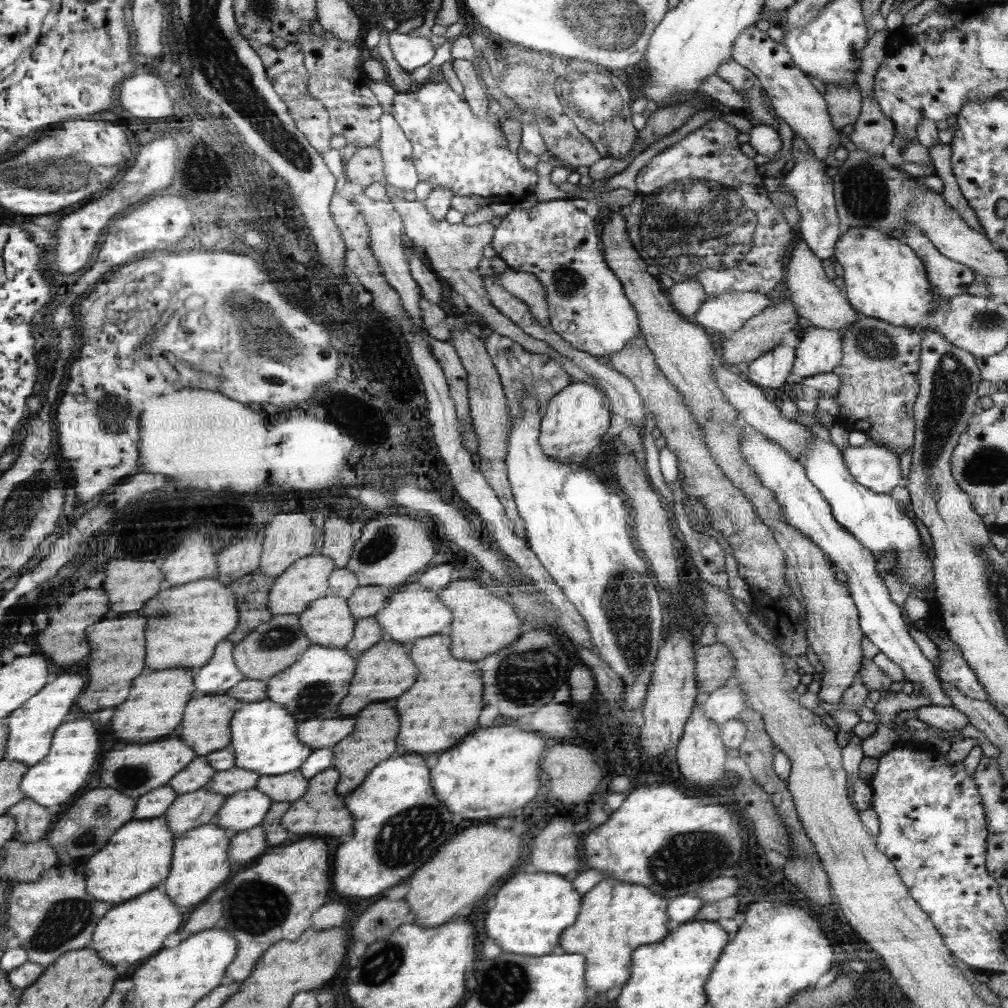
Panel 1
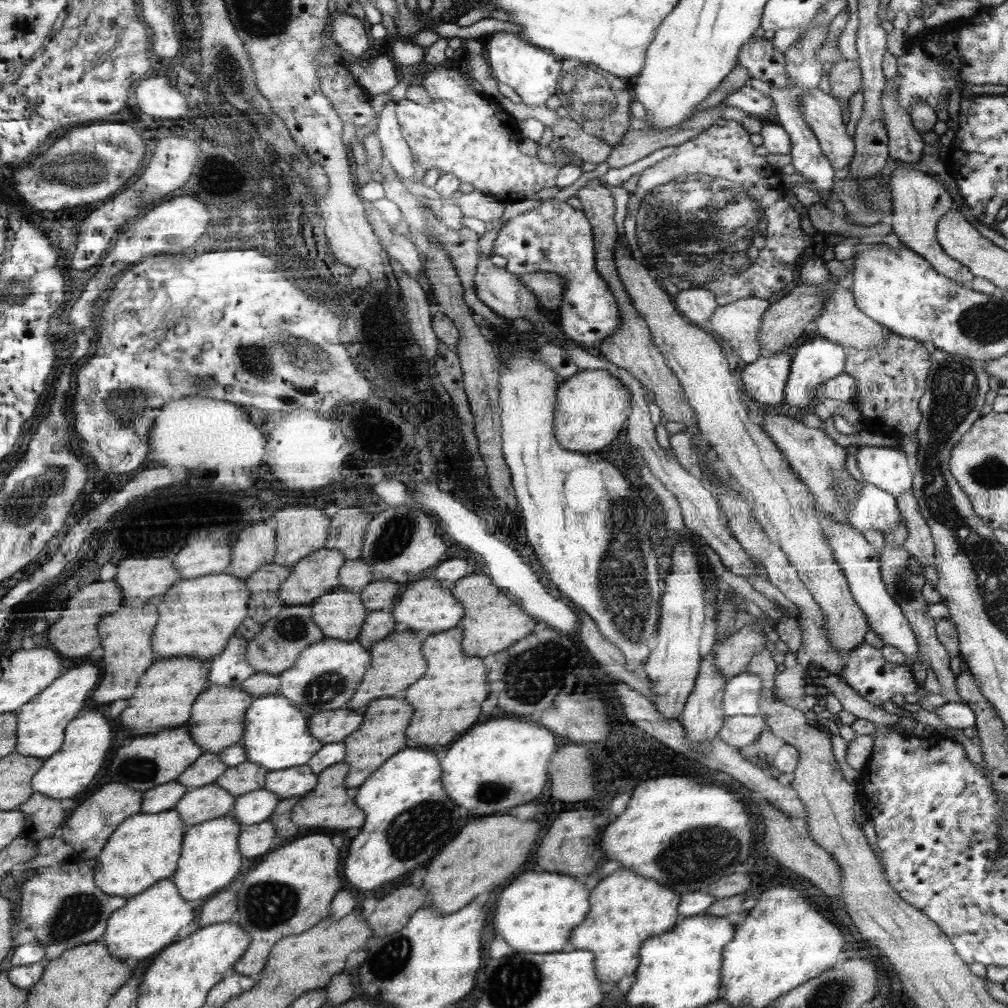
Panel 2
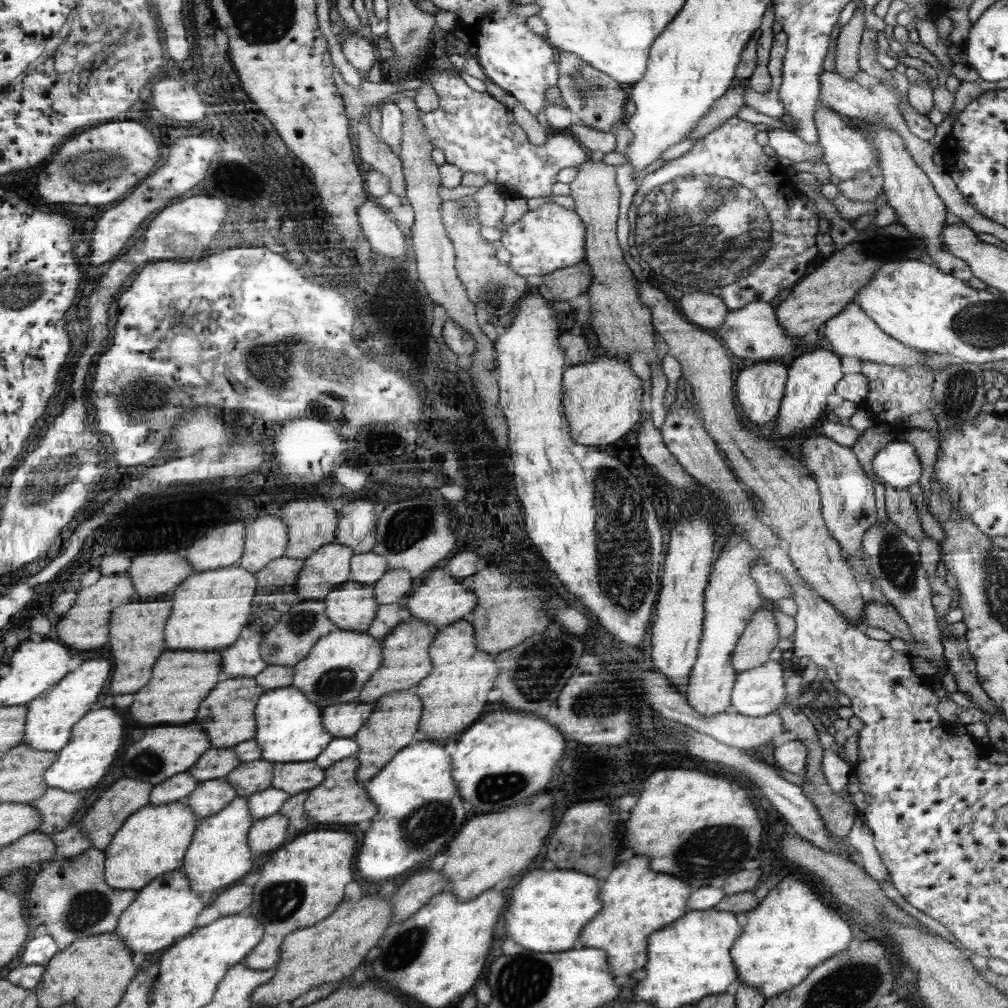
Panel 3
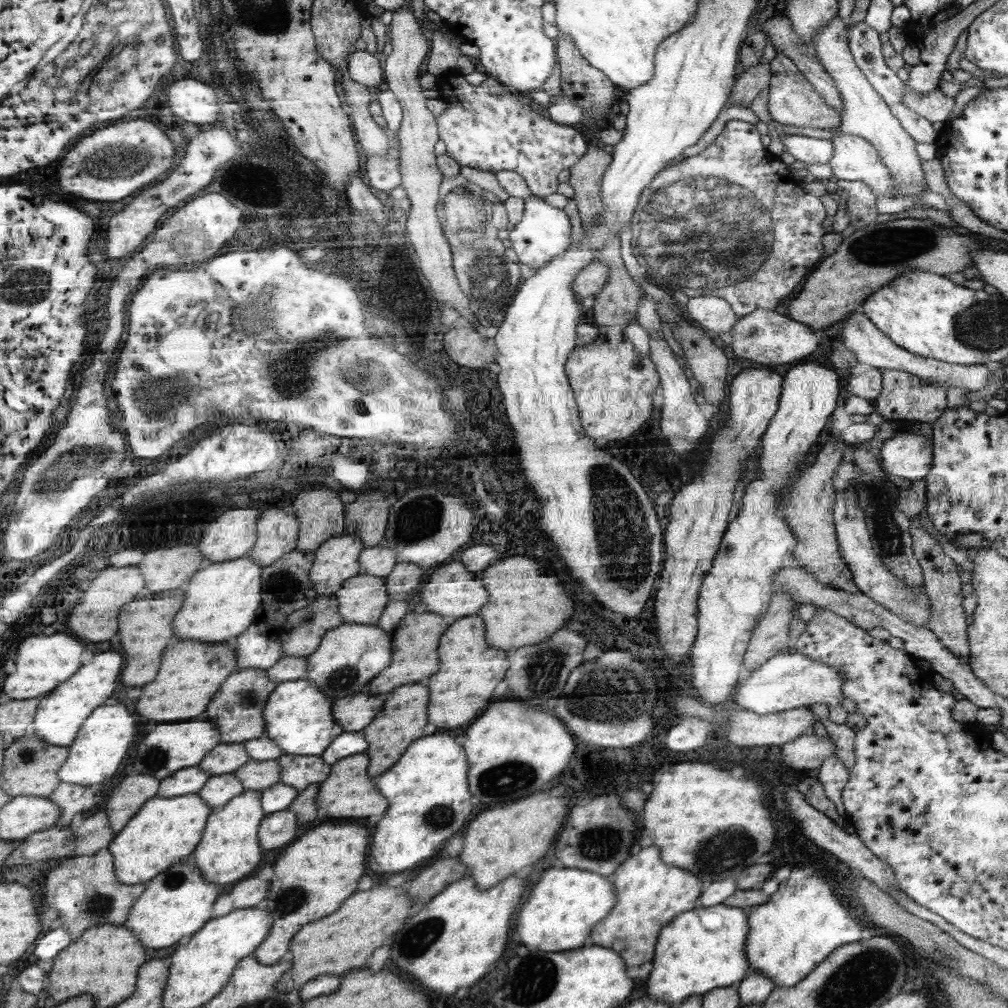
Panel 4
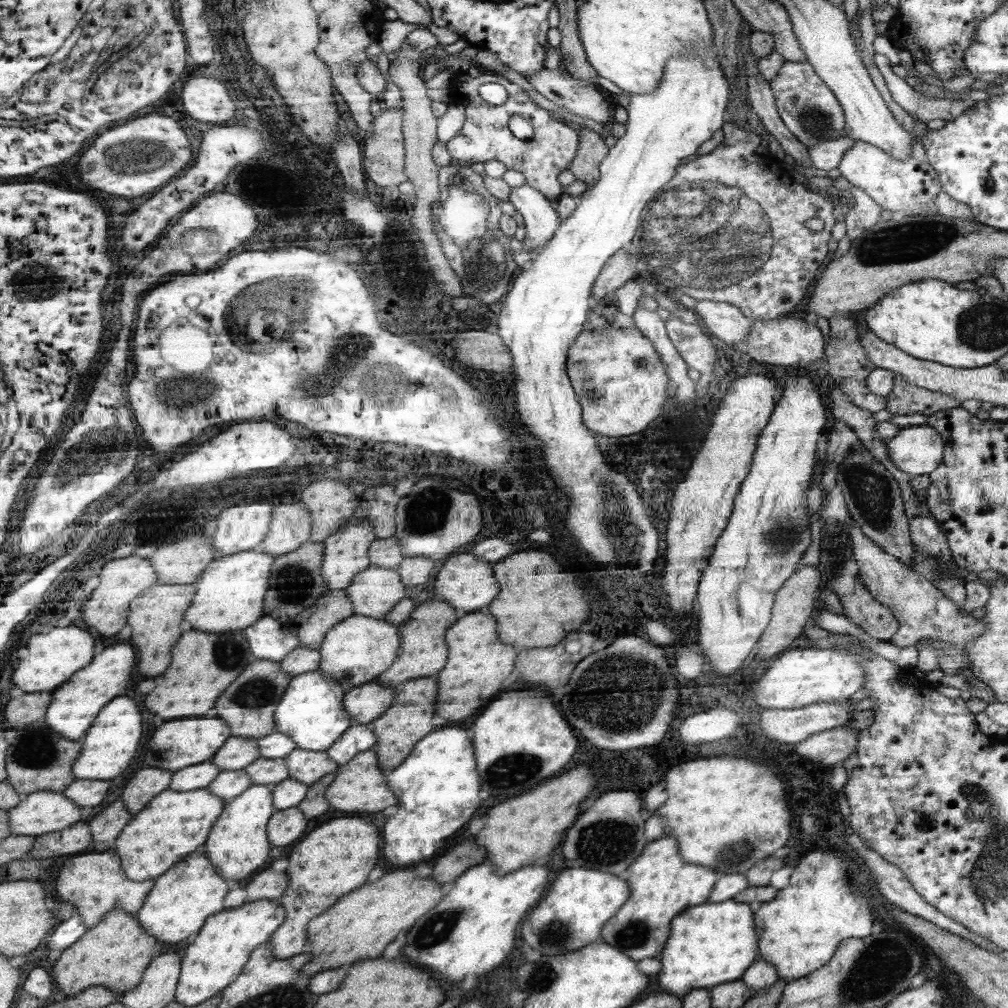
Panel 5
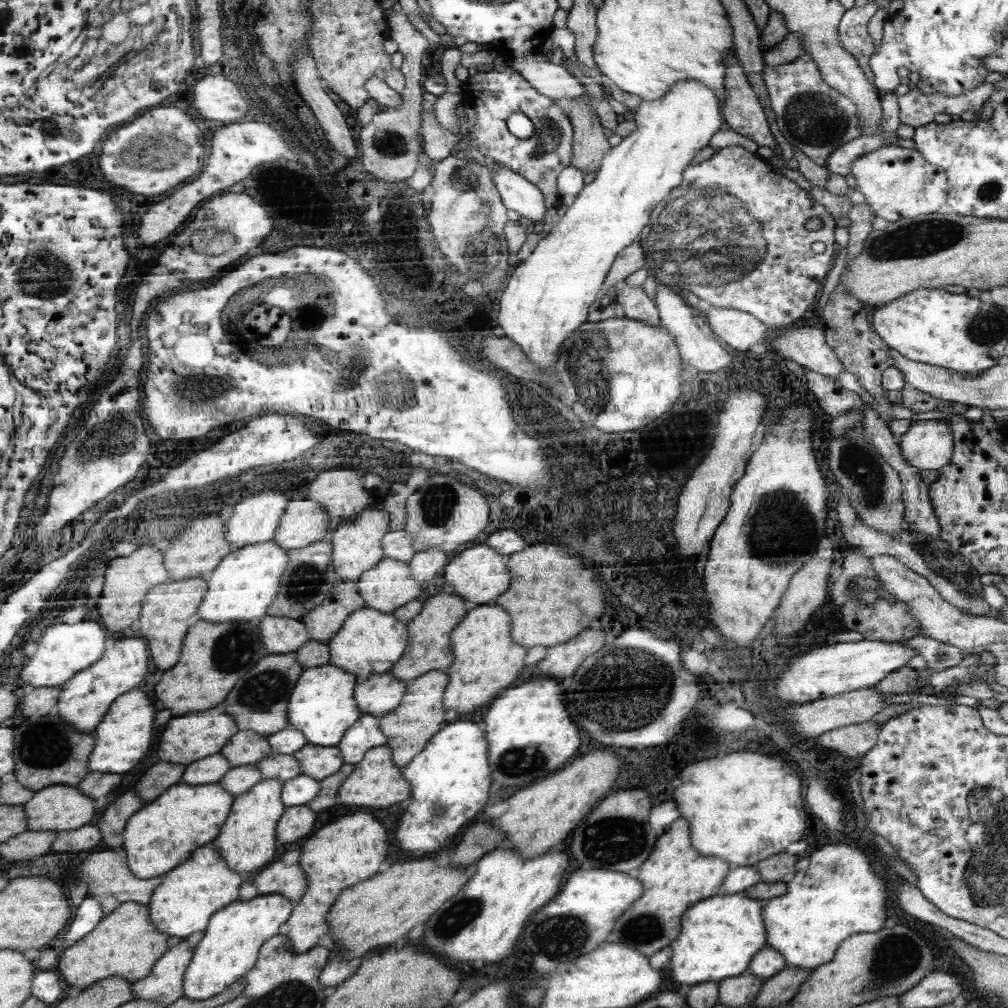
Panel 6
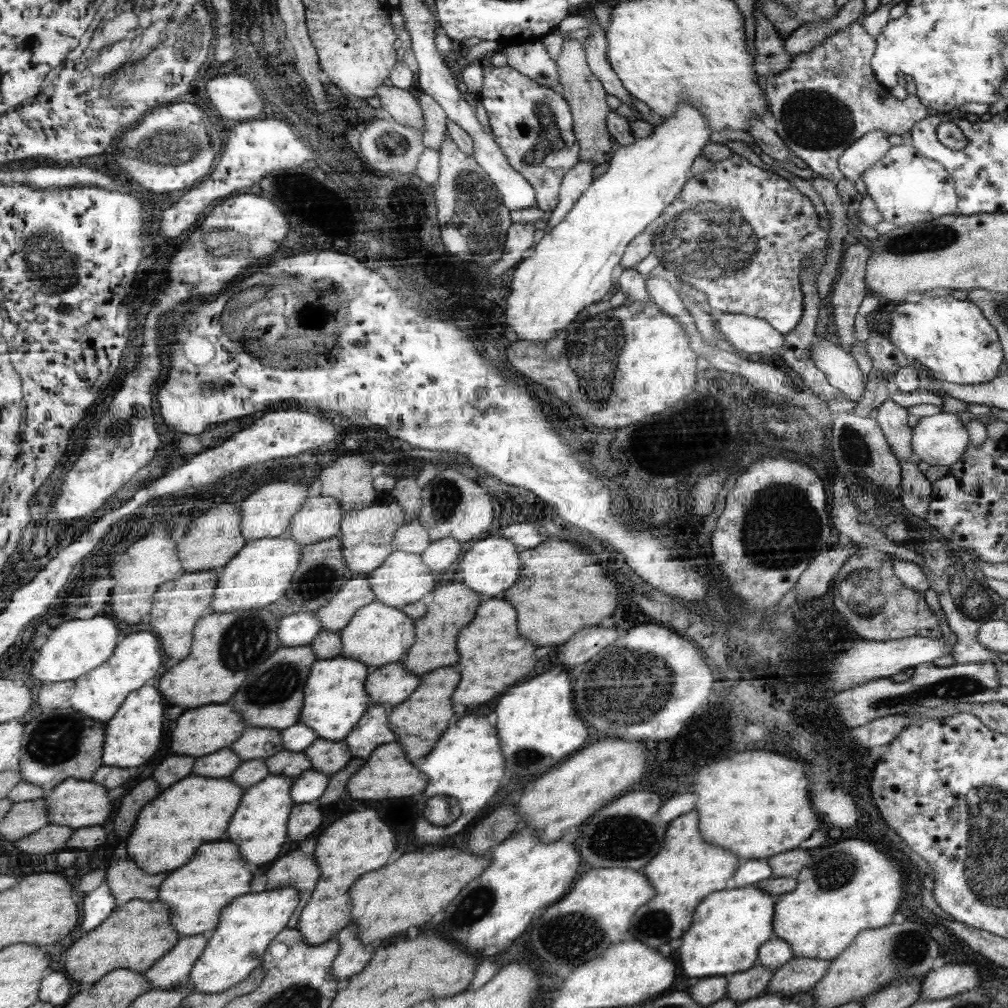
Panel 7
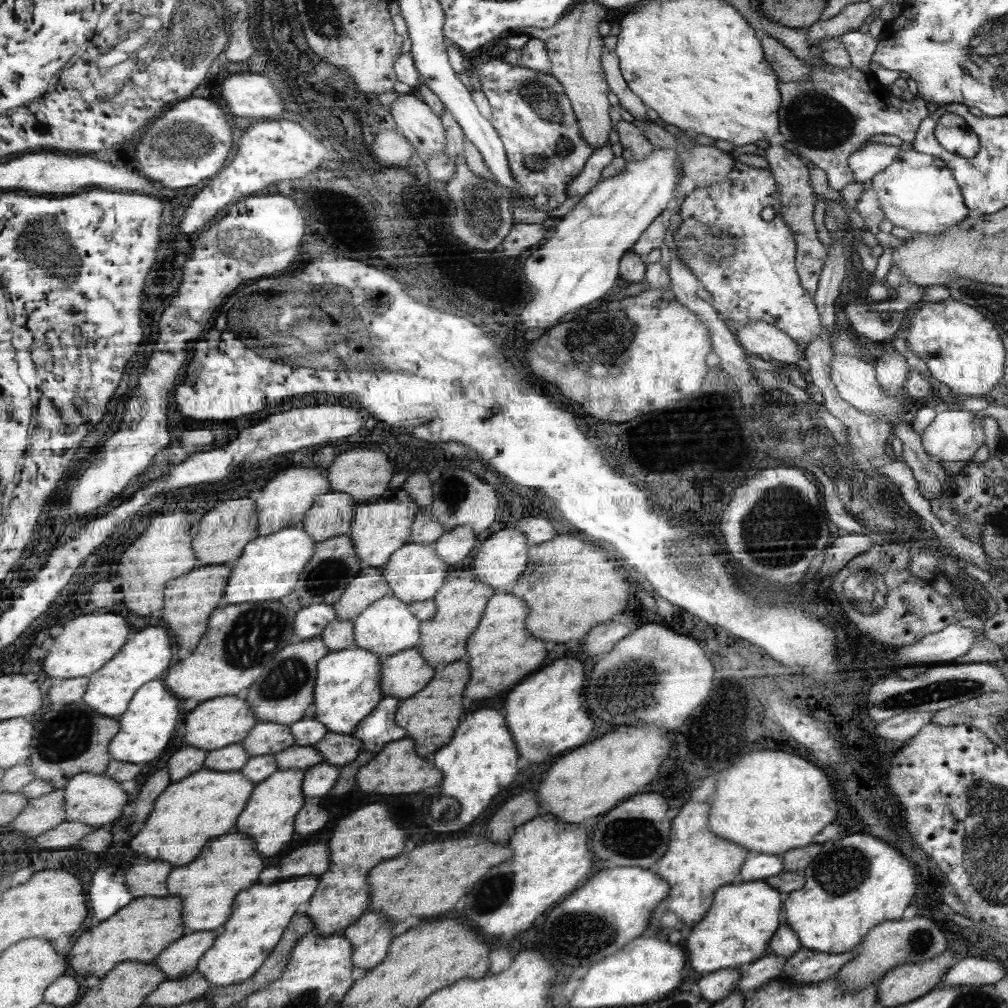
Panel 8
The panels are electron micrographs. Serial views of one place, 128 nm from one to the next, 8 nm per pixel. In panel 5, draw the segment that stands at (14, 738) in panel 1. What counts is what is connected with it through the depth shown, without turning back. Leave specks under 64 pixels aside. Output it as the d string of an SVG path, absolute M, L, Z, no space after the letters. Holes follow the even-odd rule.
M120 642L108 648L102 646L85 669L74 673L51 694L51 703L46 709L44 718L46 726L56 734L62 735L62 738L80 741L92 728L93 722L97 720L105 706L128 686L128 682L134 676L134 664L136 664L136 648L132 644Z

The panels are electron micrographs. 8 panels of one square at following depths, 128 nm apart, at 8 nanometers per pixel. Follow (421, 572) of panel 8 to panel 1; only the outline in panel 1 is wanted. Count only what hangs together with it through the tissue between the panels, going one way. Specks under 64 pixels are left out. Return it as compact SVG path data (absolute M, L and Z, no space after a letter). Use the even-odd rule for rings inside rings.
M326 596L301 612L301 626L313 645L342 649L352 641L357 619L348 600Z

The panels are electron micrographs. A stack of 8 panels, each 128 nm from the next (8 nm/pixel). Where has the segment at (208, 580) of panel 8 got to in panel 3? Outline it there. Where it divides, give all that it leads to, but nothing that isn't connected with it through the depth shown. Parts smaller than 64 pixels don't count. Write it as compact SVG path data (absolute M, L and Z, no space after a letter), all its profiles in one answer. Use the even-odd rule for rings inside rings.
M169 596L153 602L131 602L117 606L110 618L109 642L114 662L114 682L110 681L112 694L134 694L148 684L152 666L164 650L165 625L168 624L173 604Z

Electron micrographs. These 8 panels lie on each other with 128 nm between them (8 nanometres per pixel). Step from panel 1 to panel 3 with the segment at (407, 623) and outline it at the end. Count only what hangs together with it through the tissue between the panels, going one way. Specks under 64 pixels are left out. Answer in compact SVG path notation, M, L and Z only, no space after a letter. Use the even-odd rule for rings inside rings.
M439 568L430 574L429 578L419 580L409 595L404 599L403 606L408 609L411 616L420 618L439 628L453 625L454 622L467 618L477 606L476 595L469 590L465 581L456 580L447 568Z

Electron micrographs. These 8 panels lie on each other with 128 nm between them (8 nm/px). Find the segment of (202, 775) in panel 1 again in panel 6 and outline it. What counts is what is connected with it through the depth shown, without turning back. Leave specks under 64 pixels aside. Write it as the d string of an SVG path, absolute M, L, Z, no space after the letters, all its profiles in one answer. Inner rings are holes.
M254 730L234 734L234 742L230 742L226 750L220 753L229 760L232 767L256 764L263 758L275 754L273 747L270 746L269 736L258 734Z

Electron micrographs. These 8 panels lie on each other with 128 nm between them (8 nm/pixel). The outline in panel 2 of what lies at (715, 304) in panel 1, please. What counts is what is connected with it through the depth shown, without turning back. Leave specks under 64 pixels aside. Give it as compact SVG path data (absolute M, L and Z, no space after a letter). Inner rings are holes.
M756 297L718 305L706 324L712 332L729 340L736 349L740 348L742 361L752 364L758 358L774 354L761 350L761 328L770 305L768 299Z

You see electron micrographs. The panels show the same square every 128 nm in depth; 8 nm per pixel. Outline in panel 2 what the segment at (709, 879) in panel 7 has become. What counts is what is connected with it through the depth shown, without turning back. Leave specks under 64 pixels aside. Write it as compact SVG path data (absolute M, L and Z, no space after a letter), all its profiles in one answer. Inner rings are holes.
M624 867L620 870L616 869L614 873L604 877L604 880L593 888L592 894L594 894L594 900L592 900L594 914L590 914L586 922L582 921L582 924L578 925L578 930L573 930L574 936L570 936L570 938L574 938L572 944L576 950L594 950L596 962L598 962L598 978L602 978L602 982L618 982L624 976L636 974L634 970L640 966L638 960L641 956L638 956L638 952L640 952L642 942L672 930L681 904L681 894L672 886L656 882L654 878L646 878L638 872L634 874Z

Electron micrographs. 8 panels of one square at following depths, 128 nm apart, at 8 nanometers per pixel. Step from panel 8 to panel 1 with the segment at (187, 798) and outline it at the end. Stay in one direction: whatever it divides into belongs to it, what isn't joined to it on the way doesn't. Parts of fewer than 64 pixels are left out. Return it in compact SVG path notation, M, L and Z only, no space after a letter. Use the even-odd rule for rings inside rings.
M139 798L133 820L121 826L110 837L109 844L85 862L90 895L100 902L118 905L162 886L172 870L176 840L164 815L174 801L168 799L167 802Z

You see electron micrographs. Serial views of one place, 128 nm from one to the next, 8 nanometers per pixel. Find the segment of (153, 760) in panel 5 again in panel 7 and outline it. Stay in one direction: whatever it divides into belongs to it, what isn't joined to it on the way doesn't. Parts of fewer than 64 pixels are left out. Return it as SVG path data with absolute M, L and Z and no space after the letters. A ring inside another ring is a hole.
M232 705L202 706L194 710L186 710L178 720L176 728L170 732L170 754L186 754L194 758L214 754L218 750L229 748L246 730L246 722L238 710Z

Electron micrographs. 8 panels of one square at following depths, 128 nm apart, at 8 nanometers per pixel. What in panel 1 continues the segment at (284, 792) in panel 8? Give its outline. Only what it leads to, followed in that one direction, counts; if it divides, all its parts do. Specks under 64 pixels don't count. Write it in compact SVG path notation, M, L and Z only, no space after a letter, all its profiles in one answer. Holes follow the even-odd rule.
M215 822L197 826L185 833L176 835L172 870L162 884L170 898L178 906L194 906L210 896L210 892L224 882L230 874L228 866L228 847L231 833Z

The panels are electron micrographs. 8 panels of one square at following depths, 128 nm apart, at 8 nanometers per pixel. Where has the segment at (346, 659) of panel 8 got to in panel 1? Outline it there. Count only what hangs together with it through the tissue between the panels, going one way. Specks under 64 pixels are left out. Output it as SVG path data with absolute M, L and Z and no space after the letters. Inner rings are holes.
M266 698L260 702L244 702L233 715L232 752L236 766L258 772L260 776L278 776L299 770L313 747L306 746L299 737L299 723L286 706Z

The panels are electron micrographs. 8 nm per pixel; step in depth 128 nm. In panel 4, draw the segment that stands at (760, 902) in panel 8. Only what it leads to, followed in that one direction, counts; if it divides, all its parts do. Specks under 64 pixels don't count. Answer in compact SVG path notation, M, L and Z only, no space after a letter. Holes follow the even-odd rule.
M700 906L679 914L661 930L662 942L658 942L658 958L654 958L654 968L646 982L646 994L677 1006L687 998L740 984L751 970L744 952L748 931L748 918L741 907Z

